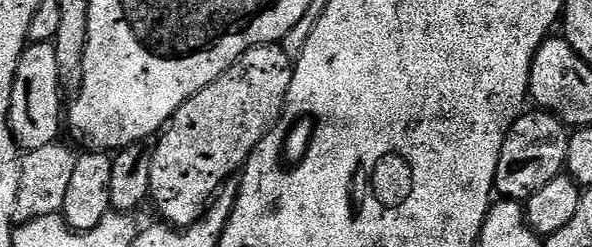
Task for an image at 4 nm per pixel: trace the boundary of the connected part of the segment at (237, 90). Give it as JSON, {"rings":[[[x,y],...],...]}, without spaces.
{"rings":[[[266,43],[260,47],[249,49],[228,71],[221,73],[221,77],[217,77],[217,81],[205,85],[205,89],[201,89],[196,95],[189,97],[189,101],[185,101],[185,105],[181,105],[181,109],[177,109],[175,116],[170,119],[165,130],[158,136],[155,152],[153,153],[153,170],[149,173],[149,185],[151,186],[149,199],[152,204],[155,202],[156,209],[163,214],[160,215],[162,222],[182,229],[196,223],[207,212],[211,200],[215,198],[215,194],[219,192],[219,188],[222,187],[224,181],[232,178],[242,168],[243,164],[247,162],[247,158],[253,153],[255,146],[261,141],[261,137],[265,137],[265,133],[269,133],[269,129],[273,129],[275,122],[283,118],[283,106],[287,100],[289,85],[294,72],[294,62],[289,57],[289,53],[285,53],[282,45],[279,43]]]}

